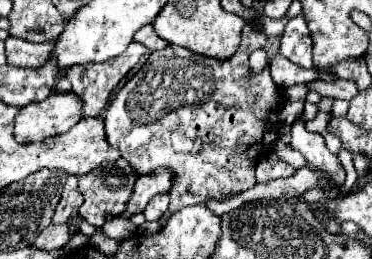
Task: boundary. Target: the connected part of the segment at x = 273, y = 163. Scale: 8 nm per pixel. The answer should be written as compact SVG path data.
M269 153L267 157L263 157L255 169L255 177L259 183L277 179L277 177L289 177L295 173L295 167L283 163L281 159L277 159L275 153Z

